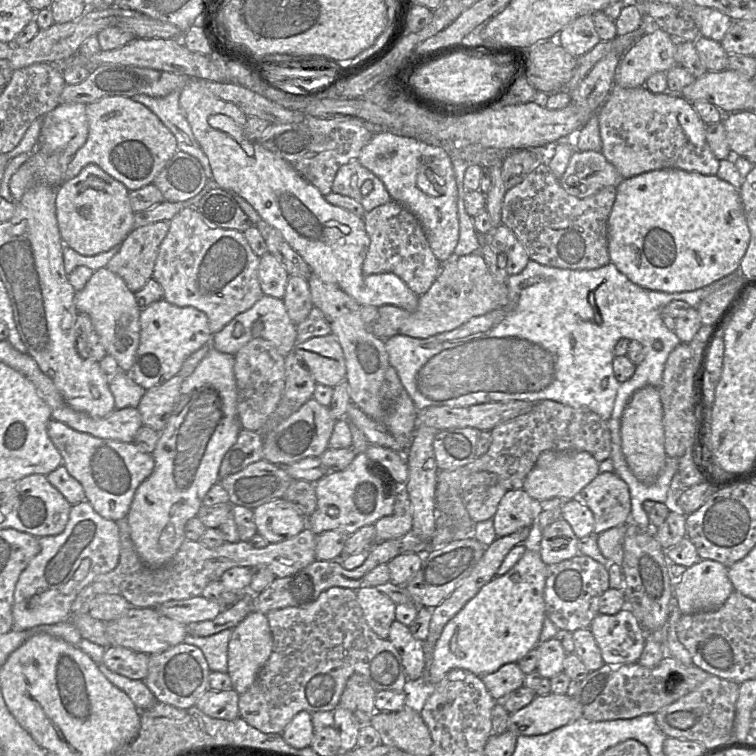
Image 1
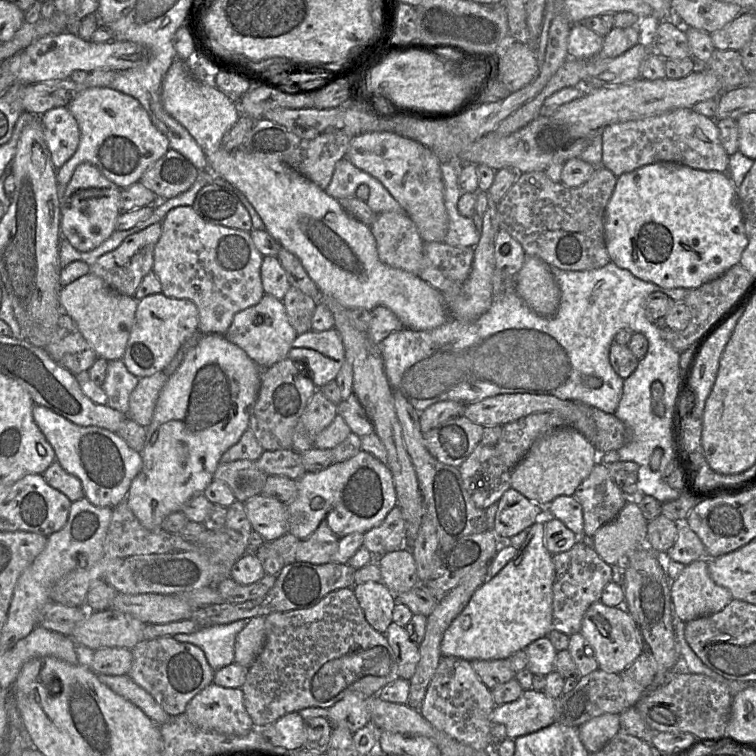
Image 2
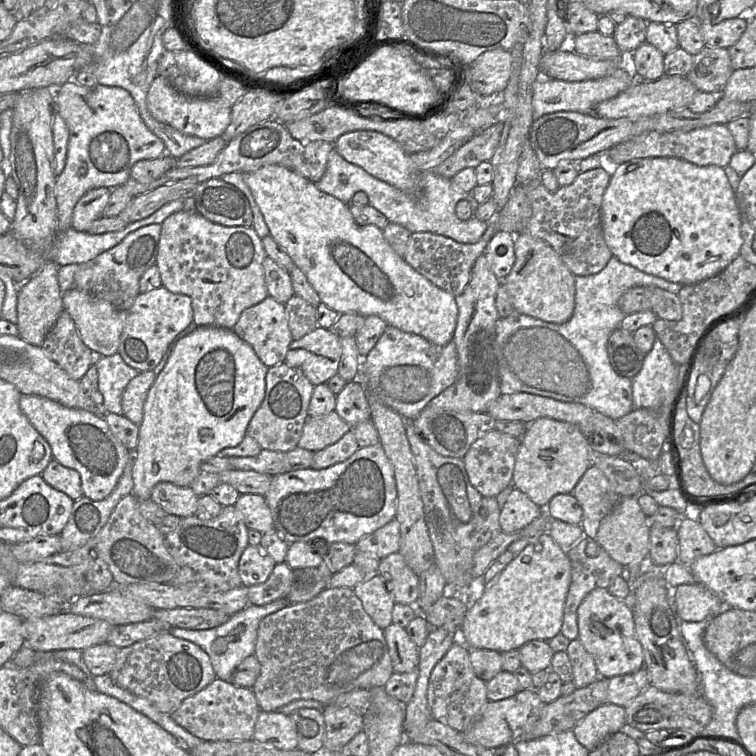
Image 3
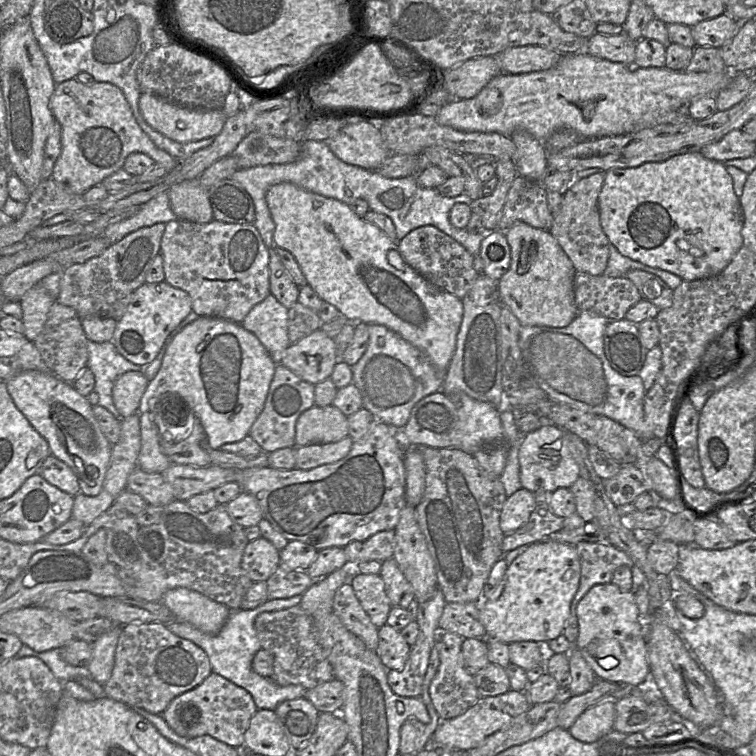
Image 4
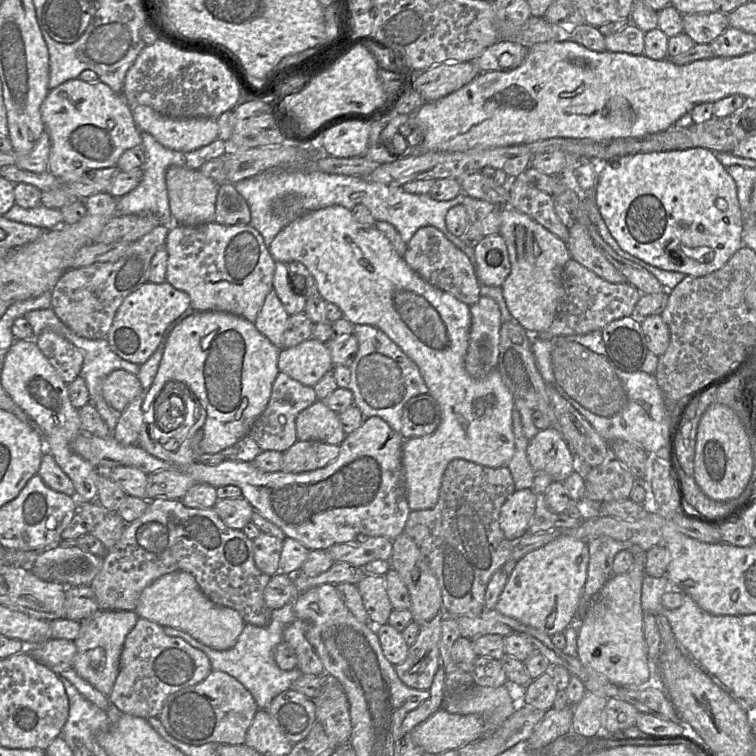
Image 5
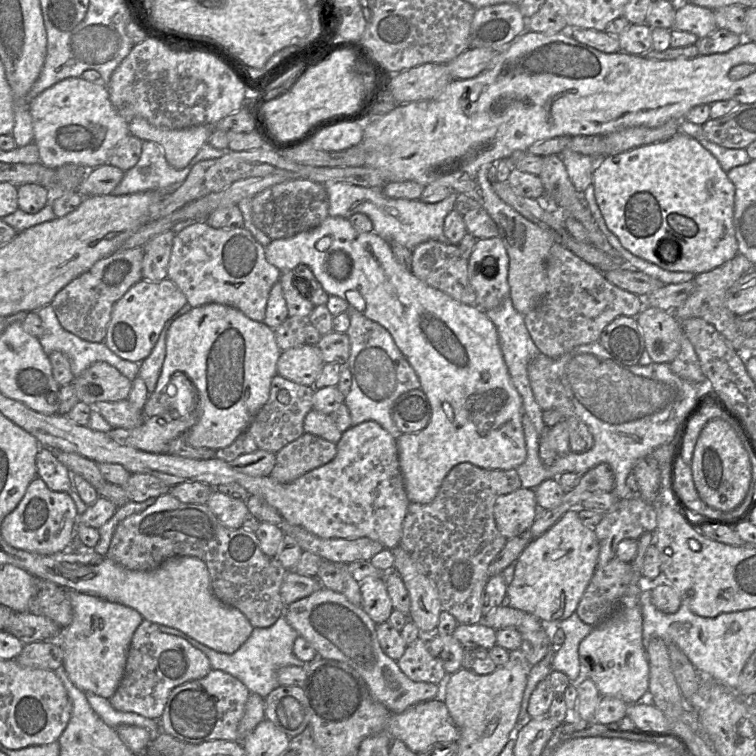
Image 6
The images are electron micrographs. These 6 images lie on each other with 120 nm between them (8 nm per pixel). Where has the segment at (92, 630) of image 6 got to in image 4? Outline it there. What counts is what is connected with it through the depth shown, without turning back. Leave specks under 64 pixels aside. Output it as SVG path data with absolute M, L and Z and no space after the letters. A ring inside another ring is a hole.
M115 625L91 644L92 658L87 669L92 678L101 685L104 685L112 674L116 645L122 626Z

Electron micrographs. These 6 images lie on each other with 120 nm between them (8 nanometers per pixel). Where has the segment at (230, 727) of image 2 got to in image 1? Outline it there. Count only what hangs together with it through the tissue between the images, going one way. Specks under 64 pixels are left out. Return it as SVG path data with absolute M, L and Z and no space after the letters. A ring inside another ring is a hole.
M234 690L206 691L197 701L196 707L204 714L221 720L235 720L239 715L239 694Z

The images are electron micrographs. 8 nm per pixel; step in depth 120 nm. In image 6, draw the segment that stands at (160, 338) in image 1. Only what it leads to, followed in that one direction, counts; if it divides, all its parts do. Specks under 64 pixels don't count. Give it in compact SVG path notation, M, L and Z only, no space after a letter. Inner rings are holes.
M167 277L161 281L141 279L115 303L104 341L106 346L125 360L141 363L150 355L165 323L186 303L184 293Z

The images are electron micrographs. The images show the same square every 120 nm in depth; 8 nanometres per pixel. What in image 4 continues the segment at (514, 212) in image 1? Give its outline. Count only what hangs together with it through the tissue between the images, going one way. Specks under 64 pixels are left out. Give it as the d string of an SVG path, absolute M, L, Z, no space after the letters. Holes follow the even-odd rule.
M600 171L588 177L578 179L563 194L557 212L553 213L553 222L549 232L571 260L577 272L591 275L603 275L609 257L609 239L600 224L598 196L604 183L605 173Z

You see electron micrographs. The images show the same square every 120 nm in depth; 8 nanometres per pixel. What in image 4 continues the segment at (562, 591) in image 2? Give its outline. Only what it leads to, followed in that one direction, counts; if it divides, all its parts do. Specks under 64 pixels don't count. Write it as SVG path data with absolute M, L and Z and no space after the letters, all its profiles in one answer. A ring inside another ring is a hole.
M581 541L575 545L578 552L581 575L578 590L571 602L570 616L563 630L567 640L575 646L578 636L577 605L595 585L610 583L614 571L620 566L632 568L631 558L610 543Z

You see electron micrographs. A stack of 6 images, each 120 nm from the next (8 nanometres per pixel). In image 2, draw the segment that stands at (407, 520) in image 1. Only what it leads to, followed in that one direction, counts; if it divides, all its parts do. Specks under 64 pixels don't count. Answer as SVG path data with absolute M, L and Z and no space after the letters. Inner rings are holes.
M396 505L384 521L364 534L363 547L374 557L401 549L406 544L406 522L401 508Z

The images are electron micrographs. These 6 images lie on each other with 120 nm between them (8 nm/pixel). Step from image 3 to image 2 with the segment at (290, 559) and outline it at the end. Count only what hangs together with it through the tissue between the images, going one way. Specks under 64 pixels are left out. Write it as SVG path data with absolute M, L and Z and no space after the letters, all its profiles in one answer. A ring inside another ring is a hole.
M322 522L307 539L300 540L296 552L296 562L320 565L331 562L338 549L340 538Z

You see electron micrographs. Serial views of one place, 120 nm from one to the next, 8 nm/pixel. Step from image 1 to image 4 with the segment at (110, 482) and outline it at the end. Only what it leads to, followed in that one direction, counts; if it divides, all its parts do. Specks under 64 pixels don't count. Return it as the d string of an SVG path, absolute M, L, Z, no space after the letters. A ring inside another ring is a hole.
M28 370L4 381L17 408L48 442L51 454L75 473L80 492L86 496L98 495L110 464L112 444L101 431L87 397L51 372Z

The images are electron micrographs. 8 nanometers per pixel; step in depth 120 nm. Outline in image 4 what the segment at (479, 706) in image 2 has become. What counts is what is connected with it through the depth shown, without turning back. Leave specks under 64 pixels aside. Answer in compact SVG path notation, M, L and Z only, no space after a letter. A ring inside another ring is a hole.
M439 632L440 663L436 675L429 686L429 694L441 720L448 720L463 714L480 698L474 677L463 665L462 644L464 639L456 633Z

